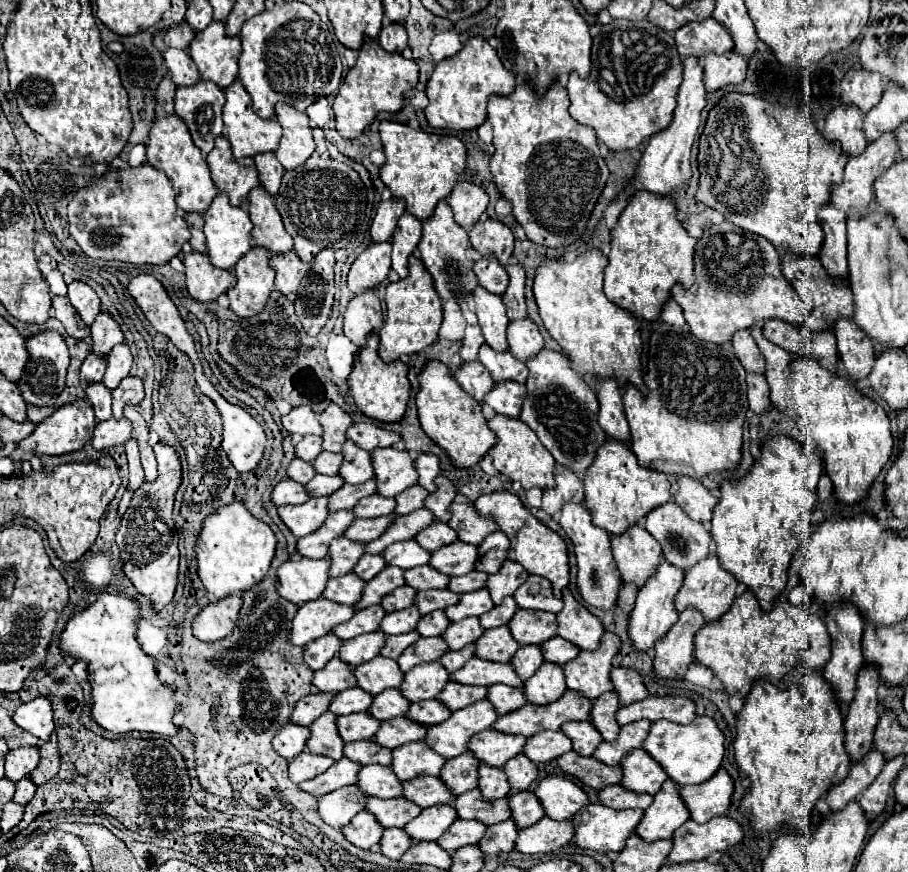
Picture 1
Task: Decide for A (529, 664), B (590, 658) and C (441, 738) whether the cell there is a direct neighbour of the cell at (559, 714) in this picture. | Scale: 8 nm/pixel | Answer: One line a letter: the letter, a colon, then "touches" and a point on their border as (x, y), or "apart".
A: apart
B: touches (579, 694)
C: touches (494, 722)

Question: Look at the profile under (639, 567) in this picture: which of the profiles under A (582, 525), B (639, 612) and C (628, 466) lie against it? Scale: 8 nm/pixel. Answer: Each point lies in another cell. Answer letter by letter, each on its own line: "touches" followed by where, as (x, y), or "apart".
A: touches (611, 549)
B: touches (651, 575)
C: touches (626, 530)

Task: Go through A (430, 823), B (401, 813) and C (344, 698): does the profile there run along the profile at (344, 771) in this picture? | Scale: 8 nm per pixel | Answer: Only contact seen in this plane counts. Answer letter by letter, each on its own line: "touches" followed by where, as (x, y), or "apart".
A: apart
B: apart
C: apart

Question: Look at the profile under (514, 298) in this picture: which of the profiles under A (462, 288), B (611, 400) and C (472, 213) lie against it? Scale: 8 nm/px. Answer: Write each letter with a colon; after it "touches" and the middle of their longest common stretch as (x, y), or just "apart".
A: apart
B: apart
C: apart

